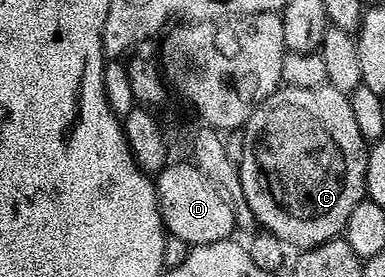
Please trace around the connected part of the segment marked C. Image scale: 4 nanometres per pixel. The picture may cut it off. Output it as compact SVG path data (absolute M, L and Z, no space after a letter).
M322 85L316 89L292 89L290 87L280 87L269 99L265 99L253 111L253 115L242 126L241 136L244 141L244 154L238 165L241 187L245 191L245 199L253 211L256 222L266 232L283 240L284 246L296 245L296 250L312 249L314 245L320 245L326 241L331 241L334 237L340 236L347 226L349 215L353 212L353 207L357 207L359 201L364 200L367 192L367 155L368 146L363 140L361 131L357 131L357 122L353 119L353 107L350 96L341 91L337 91L332 85Z

